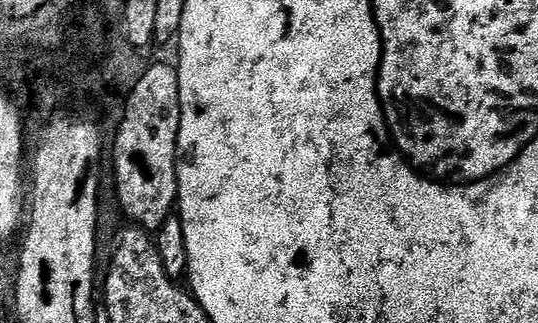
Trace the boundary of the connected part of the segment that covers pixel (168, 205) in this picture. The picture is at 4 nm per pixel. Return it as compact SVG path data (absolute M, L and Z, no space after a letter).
M150 64L125 101L125 117L115 129L117 142L113 145L113 173L117 176L117 201L134 226L146 231L160 229L174 212L177 203L177 140L181 126L179 75L172 64Z

